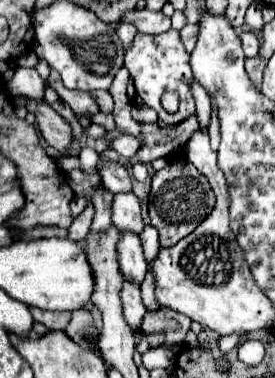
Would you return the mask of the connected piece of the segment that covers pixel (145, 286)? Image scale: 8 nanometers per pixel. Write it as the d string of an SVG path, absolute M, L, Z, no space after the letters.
M146 275L146 279L142 281L142 301L144 301L146 309L158 307L156 299L154 299L154 279L152 279L152 275Z

